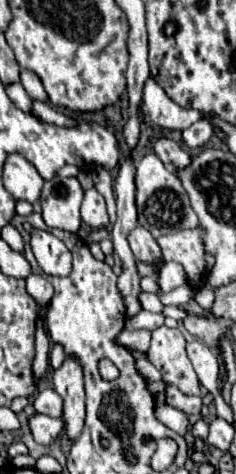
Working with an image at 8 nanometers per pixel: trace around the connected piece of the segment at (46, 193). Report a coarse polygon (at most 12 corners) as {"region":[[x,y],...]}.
{"region":[[76,178],[44,182],[42,218],[78,234],[84,190]]}

